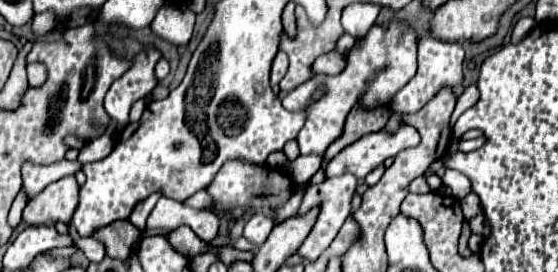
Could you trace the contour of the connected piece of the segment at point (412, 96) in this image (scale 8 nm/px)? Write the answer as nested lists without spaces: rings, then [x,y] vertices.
[[[420,39],[418,43],[418,73],[414,79],[406,83],[404,89],[396,93],[392,99],[392,111],[398,113],[416,113],[420,111],[432,97],[443,87],[454,88],[463,80],[462,65],[465,60],[465,51],[460,45],[453,43],[442,43],[438,39]]]

